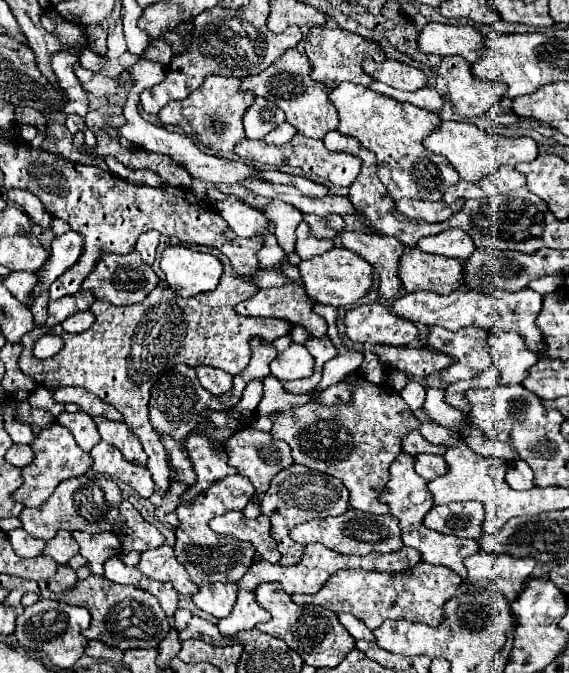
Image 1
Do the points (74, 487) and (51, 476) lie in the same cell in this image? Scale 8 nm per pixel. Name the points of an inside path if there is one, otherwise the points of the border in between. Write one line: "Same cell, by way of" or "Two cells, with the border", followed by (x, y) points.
Two cells, with the border (24, 507), (34, 508), (35, 506), (40, 506), (49, 499), (49, 496), (51, 496), (61, 482), (91, 472)

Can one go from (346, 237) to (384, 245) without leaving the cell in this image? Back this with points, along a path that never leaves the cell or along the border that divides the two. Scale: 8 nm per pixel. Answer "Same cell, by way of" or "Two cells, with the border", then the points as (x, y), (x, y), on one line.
Same cell, by way of (369, 251)

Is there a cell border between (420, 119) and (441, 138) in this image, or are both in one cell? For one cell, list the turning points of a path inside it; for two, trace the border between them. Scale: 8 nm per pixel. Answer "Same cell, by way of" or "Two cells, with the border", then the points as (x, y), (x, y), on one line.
Two cells, with the border (442, 122), (436, 127), (436, 130), (433, 130), (432, 134), (429, 134), (423, 140), (423, 146), (435, 154), (445, 156), (459, 173), (460, 179)

